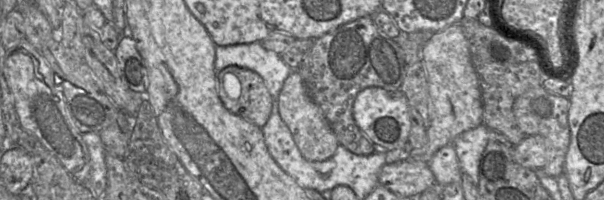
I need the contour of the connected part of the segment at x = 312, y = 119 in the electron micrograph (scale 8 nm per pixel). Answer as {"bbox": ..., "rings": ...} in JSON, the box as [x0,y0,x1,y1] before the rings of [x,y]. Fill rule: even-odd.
{"bbox":[277,69,339,161],"rings":[[[293,69],[284,81],[278,95],[277,107],[282,120],[290,129],[297,147],[307,160],[324,161],[334,155],[339,146],[336,135],[331,129],[322,110],[308,94],[297,69]]]}

